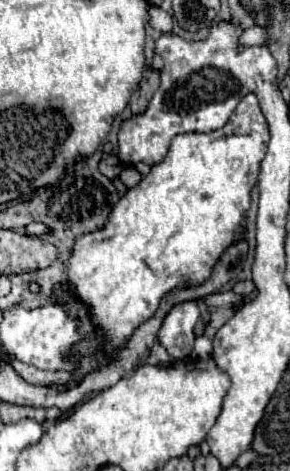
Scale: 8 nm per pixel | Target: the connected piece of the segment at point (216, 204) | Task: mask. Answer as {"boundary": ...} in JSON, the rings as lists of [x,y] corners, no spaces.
{"boundary":[[[249,94],[245,96],[235,112],[231,114],[229,122],[221,128],[221,130],[215,130],[215,132],[207,132],[207,134],[201,134],[201,132],[189,132],[189,134],[179,134],[171,146],[169,146],[169,152],[167,156],[159,162],[159,164],[153,164],[149,174],[135,186],[135,188],[129,188],[129,192],[119,200],[119,204],[115,206],[115,212],[111,212],[111,220],[107,220],[105,228],[101,228],[99,232],[91,232],[91,234],[85,234],[81,236],[75,246],[73,246],[73,256],[69,258],[67,262],[67,276],[69,276],[69,282],[73,284],[73,290],[75,294],[89,306],[89,312],[93,316],[93,322],[103,330],[105,338],[107,338],[107,346],[105,350],[107,352],[113,352],[119,348],[119,344],[123,342],[123,338],[129,338],[147,318],[151,318],[159,306],[159,300],[173,288],[177,288],[179,284],[203,284],[203,280],[207,280],[207,276],[211,276],[211,268],[215,266],[215,260],[219,260],[219,256],[223,254],[223,248],[231,246],[239,234],[239,228],[241,228],[241,222],[249,210],[249,202],[251,202],[251,188],[257,184],[257,174],[259,174],[259,166],[261,166],[261,160],[267,152],[267,142],[269,142],[269,128],[267,128],[267,120],[259,108],[259,102],[257,102],[257,96],[255,94]]]}

